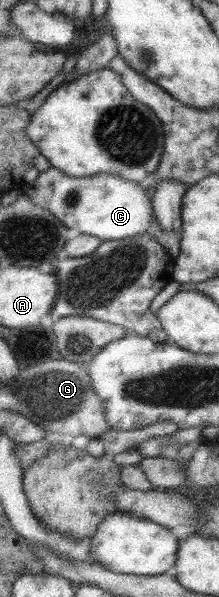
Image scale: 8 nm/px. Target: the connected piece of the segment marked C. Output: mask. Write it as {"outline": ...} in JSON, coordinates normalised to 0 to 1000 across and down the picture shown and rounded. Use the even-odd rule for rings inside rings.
{"outline":[[[233,276],[178,288],[155,318],[142,337],[247,360],[324,389],[521,404],[566,404],[621,392],[685,392],[776,429],[813,429],[826,390],[735,385],[699,360],[685,322],[639,313],[635,307],[466,290],[329,298]]]}

